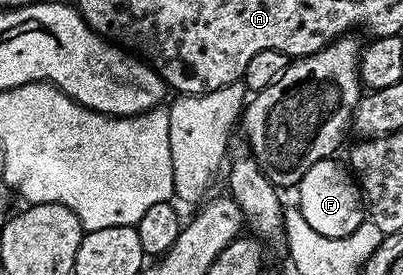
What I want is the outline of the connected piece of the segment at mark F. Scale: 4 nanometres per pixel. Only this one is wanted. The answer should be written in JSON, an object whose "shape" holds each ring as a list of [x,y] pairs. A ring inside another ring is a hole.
{"shape":[[[337,158],[321,159],[304,173],[304,177],[298,182],[296,188],[296,206],[316,229],[316,233],[324,233],[324,237],[348,237],[360,229],[364,222],[364,196],[362,188],[349,166],[345,162],[337,163]]]}

